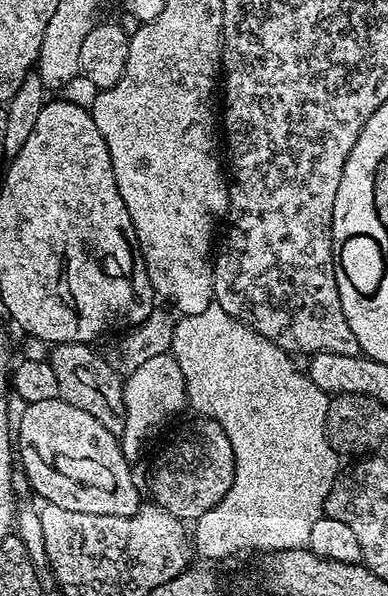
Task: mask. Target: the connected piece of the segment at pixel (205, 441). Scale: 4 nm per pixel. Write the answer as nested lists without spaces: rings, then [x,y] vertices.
[[[192,418],[189,424],[182,425],[169,438],[168,445],[157,454],[148,488],[156,499],[153,500],[155,507],[166,510],[182,522],[195,522],[206,514],[206,510],[218,506],[218,502],[226,498],[230,482],[234,482],[234,454],[230,438],[226,438],[218,422]]]

